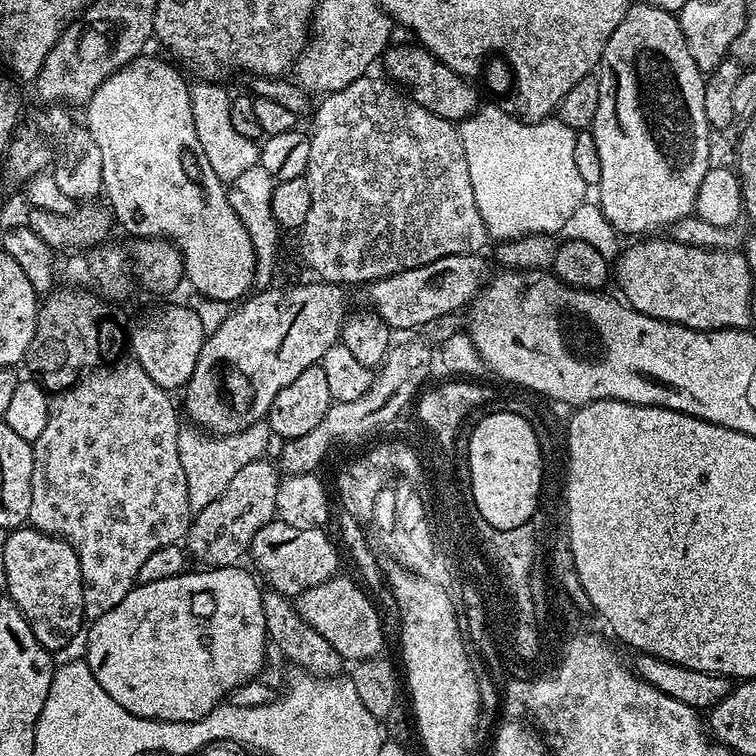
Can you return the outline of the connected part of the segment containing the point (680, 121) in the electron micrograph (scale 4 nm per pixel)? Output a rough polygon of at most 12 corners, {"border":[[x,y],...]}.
{"border":[[633,3],[598,65],[598,205],[644,238],[693,215],[705,73]]}

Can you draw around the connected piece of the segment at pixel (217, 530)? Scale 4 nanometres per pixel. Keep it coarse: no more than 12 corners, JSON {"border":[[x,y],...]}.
{"border":[[244,466],[195,513],[186,552],[230,568],[276,516],[282,473]]}

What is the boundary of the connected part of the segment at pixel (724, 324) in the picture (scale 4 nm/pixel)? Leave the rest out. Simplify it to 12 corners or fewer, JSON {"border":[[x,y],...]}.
{"border":[[671,238],[615,261],[628,307],[699,332],[751,325],[743,251]]}

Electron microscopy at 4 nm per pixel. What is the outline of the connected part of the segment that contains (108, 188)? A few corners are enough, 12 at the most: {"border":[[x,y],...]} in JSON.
{"border":[[141,54],[89,98],[103,195],[191,291],[256,283],[190,84]]}

